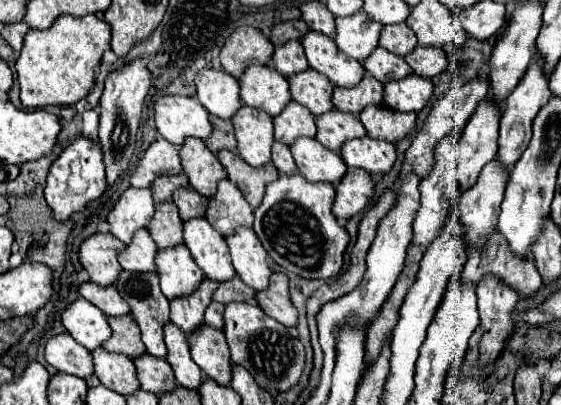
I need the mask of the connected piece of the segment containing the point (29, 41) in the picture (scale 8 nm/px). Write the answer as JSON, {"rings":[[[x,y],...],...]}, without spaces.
{"rings":[[[62,16],[48,30],[30,30],[24,36],[24,48],[16,60],[16,78],[20,82],[20,100],[24,108],[38,110],[44,106],[72,106],[88,96],[96,66],[102,54],[110,50],[110,24],[96,16]]]}

